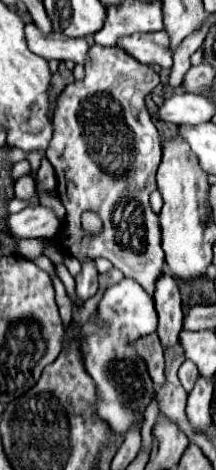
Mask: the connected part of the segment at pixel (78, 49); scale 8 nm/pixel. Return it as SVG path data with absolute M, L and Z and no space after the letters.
M26 23L26 41L28 47L44 57L56 61L74 61L84 65L88 61L88 43L86 39L68 39L66 35L58 33L42 33L34 23Z

